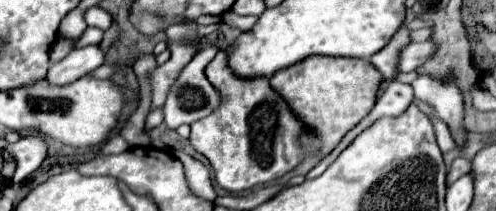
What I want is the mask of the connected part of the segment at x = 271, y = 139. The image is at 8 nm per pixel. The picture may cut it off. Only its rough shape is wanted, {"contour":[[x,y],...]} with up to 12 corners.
{"contour":[[225,50],[205,72],[223,102],[189,142],[237,194],[277,180],[317,134]]}

